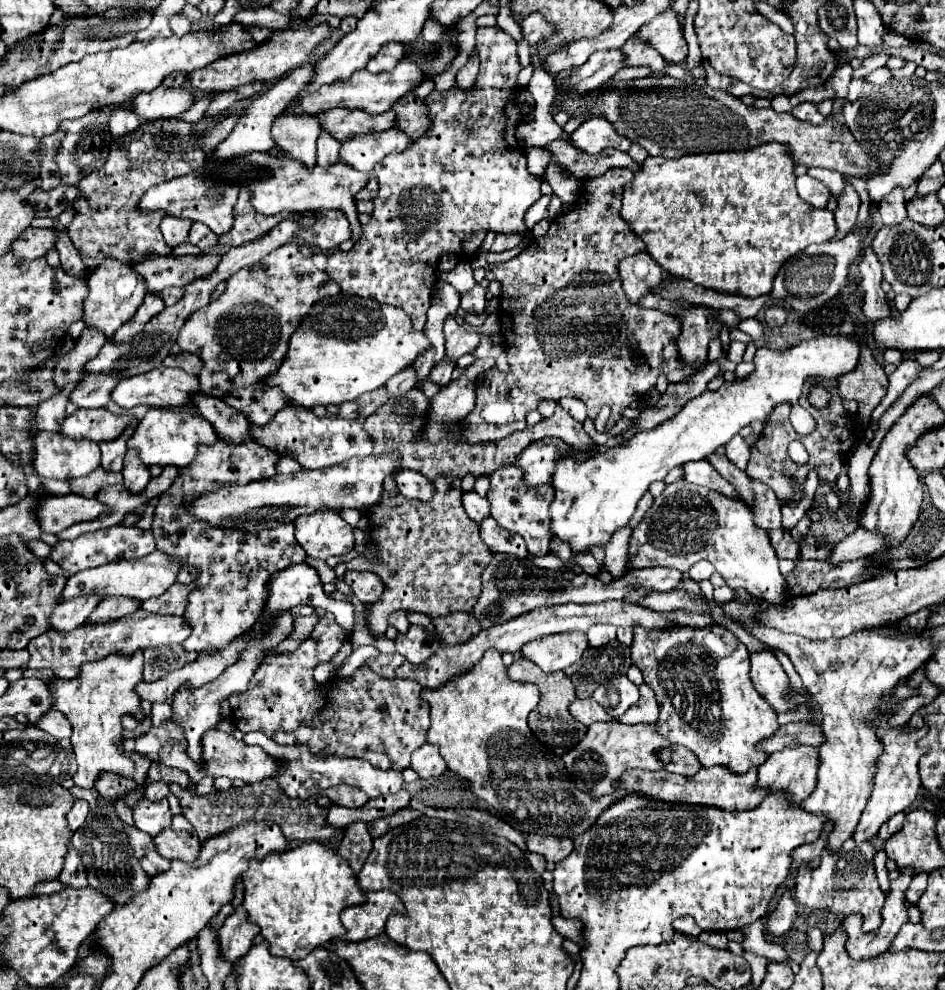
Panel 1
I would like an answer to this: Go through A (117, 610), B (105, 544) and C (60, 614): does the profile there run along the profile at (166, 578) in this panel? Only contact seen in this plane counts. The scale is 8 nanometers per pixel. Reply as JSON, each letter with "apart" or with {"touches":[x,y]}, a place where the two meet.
{"A":{"touches":[125,595]},"B":{"touches":[114,560]},"C":{"touches":[85,593]}}

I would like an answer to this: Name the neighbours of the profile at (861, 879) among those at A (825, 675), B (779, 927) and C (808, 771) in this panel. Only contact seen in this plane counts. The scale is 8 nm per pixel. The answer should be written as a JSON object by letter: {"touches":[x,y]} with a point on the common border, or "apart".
{"A":{"touches":[832,852]},"B":{"touches":[794,899]},"C":"apart"}

